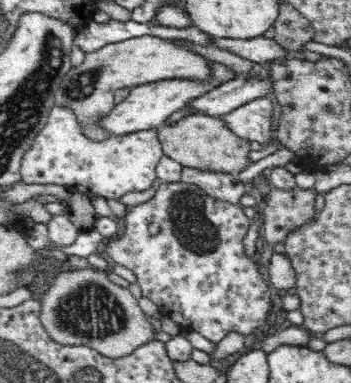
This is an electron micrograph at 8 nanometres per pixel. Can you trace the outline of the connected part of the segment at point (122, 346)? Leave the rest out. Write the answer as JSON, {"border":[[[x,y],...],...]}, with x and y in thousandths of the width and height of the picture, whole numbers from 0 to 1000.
{"border":[[[268,692],[168,710],[134,757],[105,768],[111,833],[171,901],[254,906],[308,937],[348,937],[444,883],[444,862],[368,755],[316,734],[311,710]]]}

